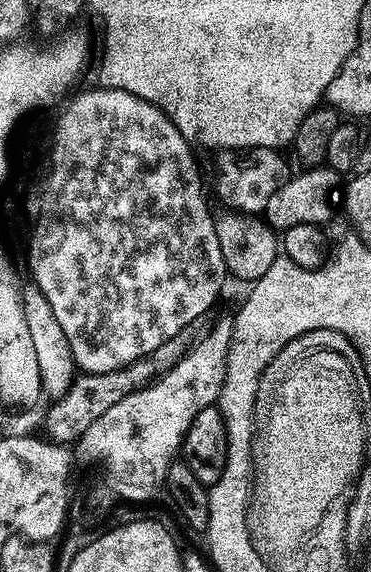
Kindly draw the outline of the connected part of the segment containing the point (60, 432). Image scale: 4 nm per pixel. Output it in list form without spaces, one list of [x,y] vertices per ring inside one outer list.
[[[178,338],[164,342],[160,346],[156,346],[156,350],[152,350],[152,354],[148,354],[120,370],[75,375],[70,389],[60,399],[49,405],[51,408],[46,412],[47,433],[45,432],[45,435],[55,444],[73,445],[82,437],[84,430],[88,430],[88,426],[92,426],[92,422],[96,422],[96,418],[100,418],[100,414],[104,414],[104,410],[108,410],[108,406],[120,402],[120,398],[124,398],[129,392],[133,392],[136,388],[146,387],[168,370],[172,370],[172,366],[176,366],[176,362],[180,362],[180,358],[188,349],[186,344],[181,344],[182,342]]]

